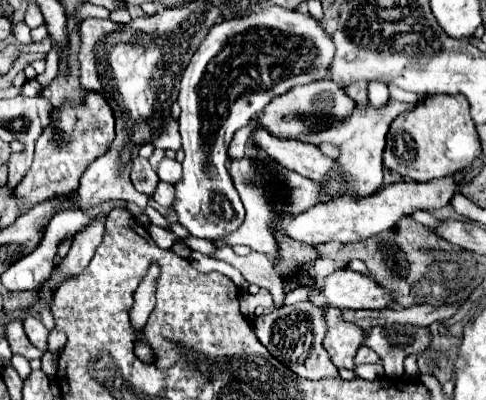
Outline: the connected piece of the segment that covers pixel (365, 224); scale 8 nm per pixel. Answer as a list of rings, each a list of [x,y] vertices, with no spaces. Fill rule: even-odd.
[[[456,177],[436,179],[436,181],[428,181],[428,183],[400,181],[400,183],[380,189],[374,195],[366,195],[360,199],[340,197],[338,201],[334,199],[330,203],[310,207],[308,211],[304,211],[296,217],[282,219],[278,223],[278,229],[292,239],[312,243],[312,245],[330,243],[330,241],[342,241],[342,243],[362,241],[362,239],[374,237],[374,235],[394,227],[394,223],[398,223],[398,217],[410,217],[416,211],[434,211],[434,209],[448,205],[448,201],[452,199],[452,195],[456,191],[456,185],[458,185]]]

